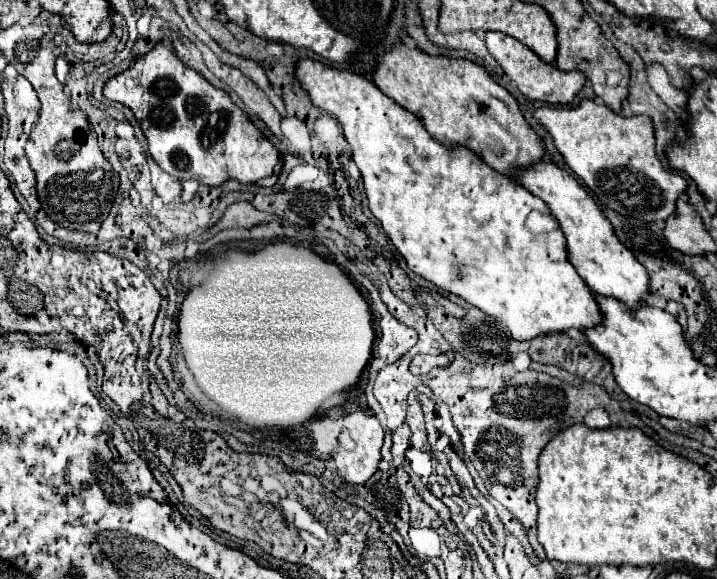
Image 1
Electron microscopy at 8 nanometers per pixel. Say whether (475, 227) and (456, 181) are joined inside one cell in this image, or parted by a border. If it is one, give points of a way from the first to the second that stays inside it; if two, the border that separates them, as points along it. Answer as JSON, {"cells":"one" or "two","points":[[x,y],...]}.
{"cells":"one","points":[[474,226],[462,205]]}

